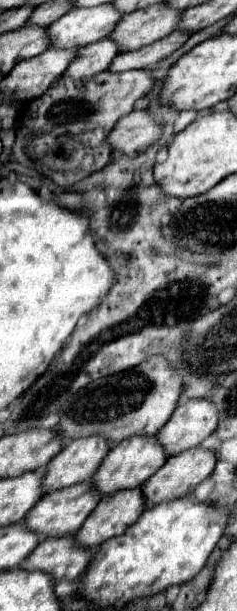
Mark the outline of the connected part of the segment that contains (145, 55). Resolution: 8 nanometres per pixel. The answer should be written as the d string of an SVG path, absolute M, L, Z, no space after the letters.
M173 31L171 35L163 37L161 41L155 41L151 45L145 45L143 49L137 51L129 51L129 53L119 53L117 59L113 59L113 63L107 67L109 73L121 73L121 71L129 71L129 69L155 69L155 65L165 59L167 55L171 55L175 49L179 49L191 33L179 33Z

